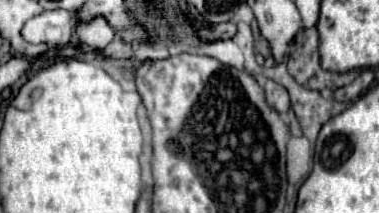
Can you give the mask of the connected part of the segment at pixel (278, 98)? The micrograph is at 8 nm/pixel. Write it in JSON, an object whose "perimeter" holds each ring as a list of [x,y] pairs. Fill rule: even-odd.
{"perimeter":[[[266,80],[264,84],[264,92],[266,92],[266,102],[276,110],[276,112],[286,112],[290,108],[290,98],[286,88],[282,88],[280,84]]]}

